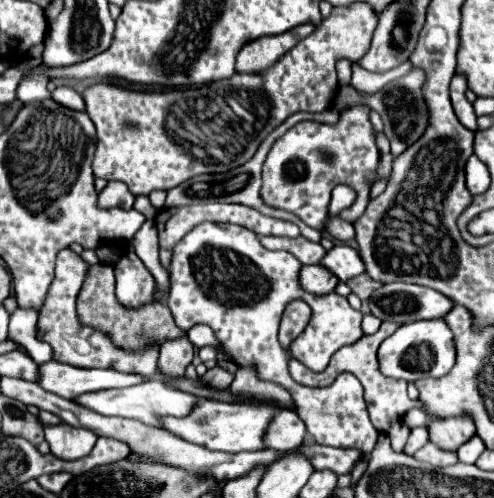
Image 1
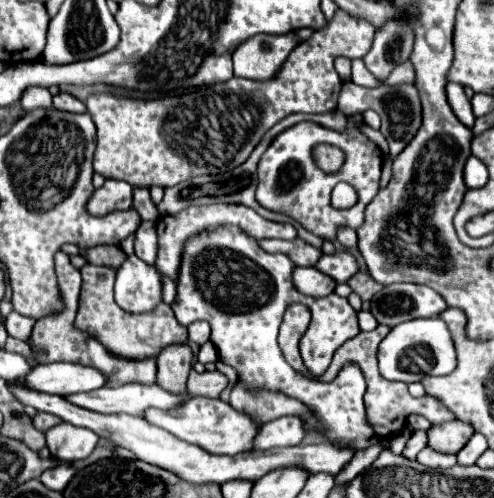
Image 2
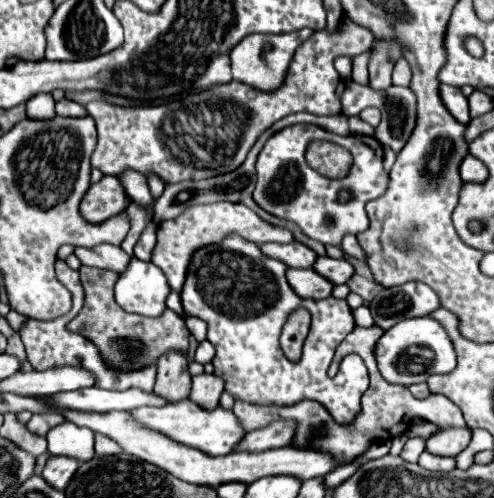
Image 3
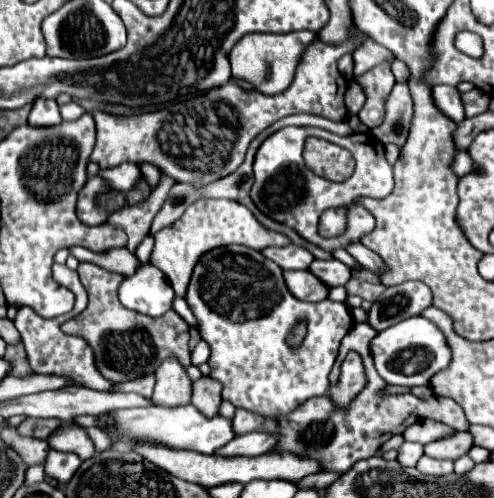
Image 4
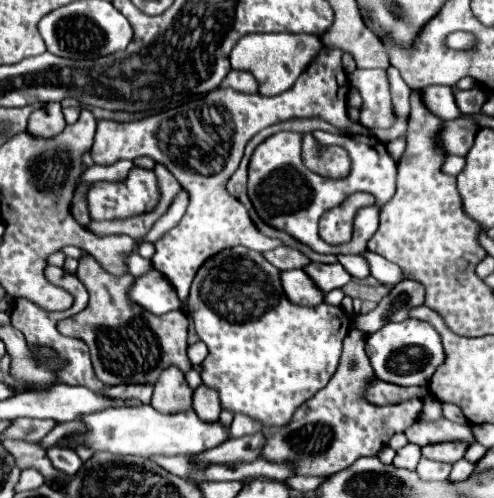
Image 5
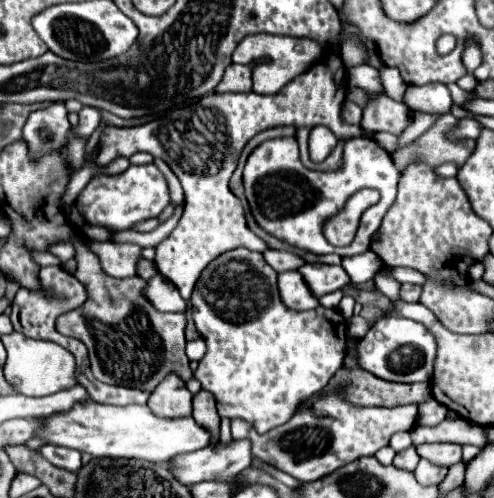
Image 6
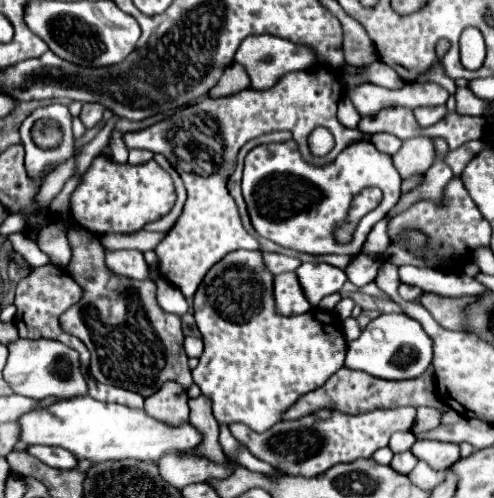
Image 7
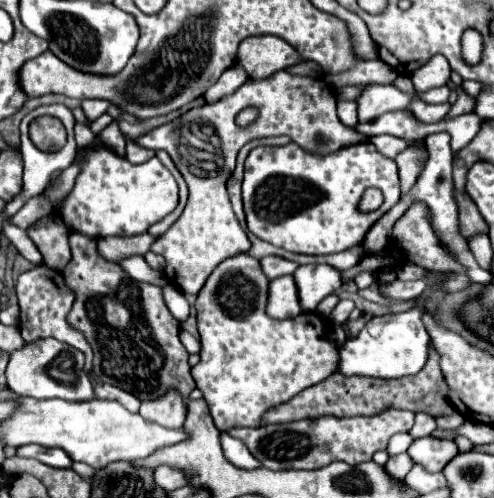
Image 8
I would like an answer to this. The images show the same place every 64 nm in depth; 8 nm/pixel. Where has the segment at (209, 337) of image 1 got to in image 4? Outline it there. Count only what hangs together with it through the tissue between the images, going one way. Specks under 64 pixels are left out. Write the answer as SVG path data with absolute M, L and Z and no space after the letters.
M176 296L173 302L173 309L180 314L190 326L194 326L194 328L198 326L198 324L196 324L196 318L184 298Z

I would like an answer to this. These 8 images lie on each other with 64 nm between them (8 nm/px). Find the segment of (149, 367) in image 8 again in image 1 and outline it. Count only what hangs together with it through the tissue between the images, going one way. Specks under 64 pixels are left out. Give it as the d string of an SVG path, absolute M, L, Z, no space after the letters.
M94 264L88 268L82 290L78 294L78 320L84 326L96 328L98 332L106 334L118 348L134 352L142 352L150 344L162 344L166 340L186 336L186 332L176 326L174 316L164 302L148 304L148 308L138 310L130 310L118 304L114 296L114 268L110 264Z

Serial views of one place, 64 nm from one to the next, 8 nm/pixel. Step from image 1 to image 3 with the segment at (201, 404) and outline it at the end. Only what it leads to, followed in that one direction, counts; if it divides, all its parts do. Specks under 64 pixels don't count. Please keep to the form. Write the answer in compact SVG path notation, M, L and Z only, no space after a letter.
M182 400L176 404L166 404L160 408L136 408L128 412L134 420L138 420L142 426L156 430L164 436L168 436L170 440L176 440L178 444L186 444L190 448L200 448L204 454L210 456L222 456L222 454L230 454L232 448L240 442L240 438L244 436L242 426L238 424L236 416L230 410L224 408L216 408L212 412L192 404L192 400Z

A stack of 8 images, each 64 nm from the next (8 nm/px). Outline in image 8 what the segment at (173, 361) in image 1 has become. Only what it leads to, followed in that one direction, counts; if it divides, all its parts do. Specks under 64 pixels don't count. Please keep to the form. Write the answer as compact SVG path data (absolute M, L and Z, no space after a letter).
M168 392L168 396L162 396L160 400L142 402L140 416L164 428L180 430L186 418L186 406L180 400L180 396L176 396L176 392Z

